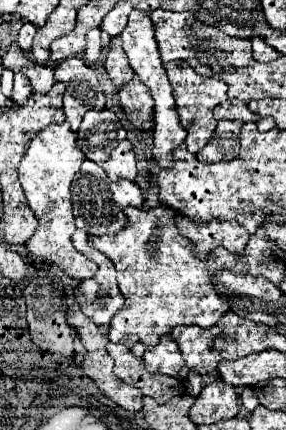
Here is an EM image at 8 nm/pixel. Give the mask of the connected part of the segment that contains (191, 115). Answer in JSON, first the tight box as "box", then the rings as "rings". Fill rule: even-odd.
{"box":[164,61,228,155],"rings":[[[170,61],[170,63],[164,63],[164,67],[166,67],[166,73],[168,73],[170,85],[172,85],[172,93],[176,97],[180,123],[188,131],[186,147],[188,147],[190,153],[196,155],[208,143],[208,139],[212,137],[212,133],[216,129],[216,119],[212,117],[212,111],[214,111],[216,105],[220,105],[228,99],[226,97],[226,83],[218,81],[218,79],[212,79],[212,77],[198,75],[186,61]]]}

